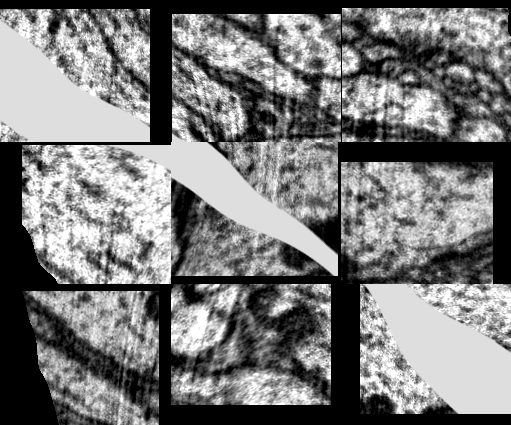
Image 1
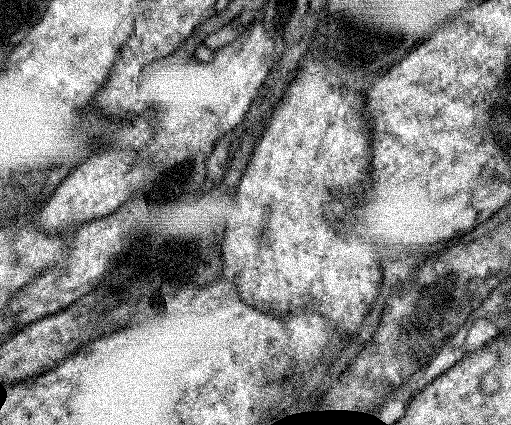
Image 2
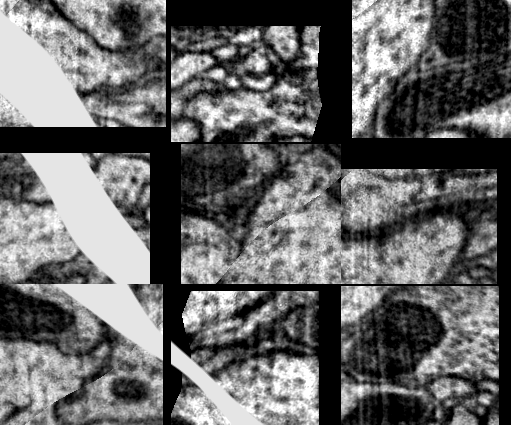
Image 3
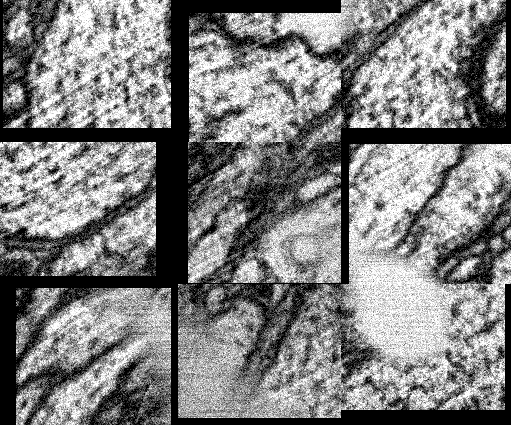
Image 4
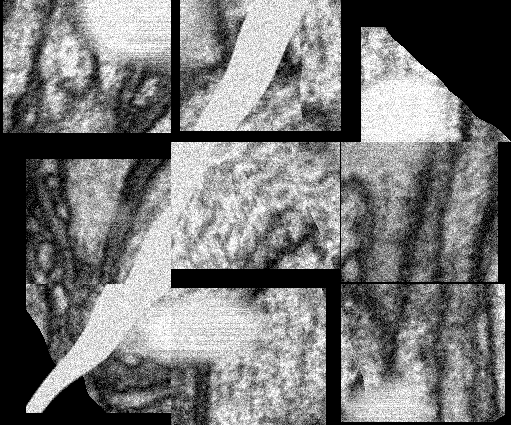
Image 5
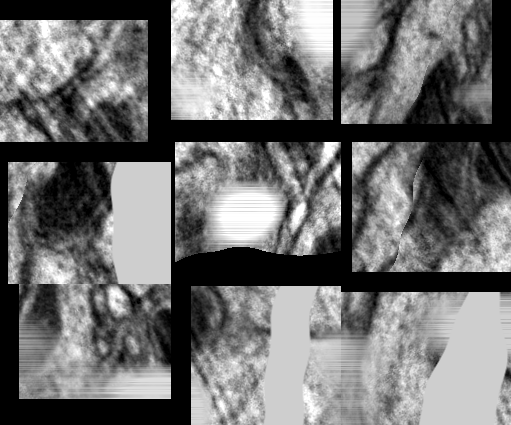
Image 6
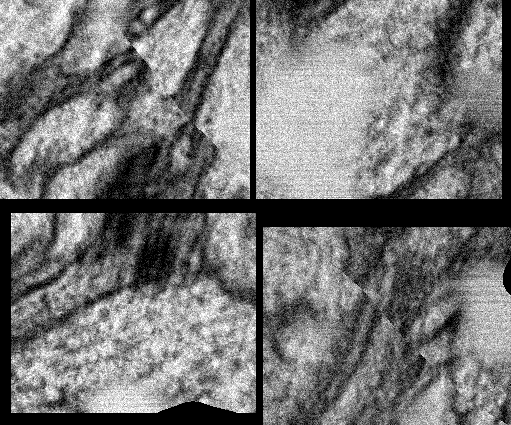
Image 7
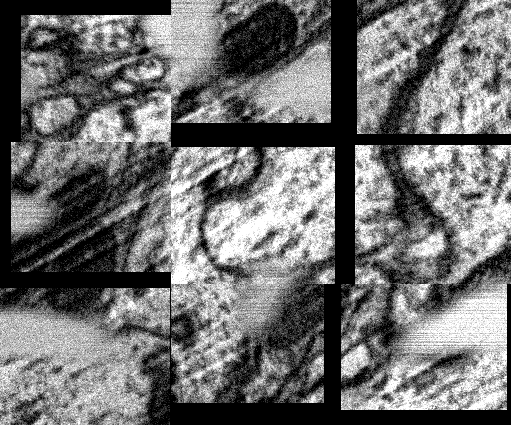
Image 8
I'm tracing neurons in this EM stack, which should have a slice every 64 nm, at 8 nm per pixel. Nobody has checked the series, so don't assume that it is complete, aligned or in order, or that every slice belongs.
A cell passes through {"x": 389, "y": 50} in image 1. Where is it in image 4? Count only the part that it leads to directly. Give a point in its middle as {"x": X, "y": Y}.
{"x": 496, "y": 245}

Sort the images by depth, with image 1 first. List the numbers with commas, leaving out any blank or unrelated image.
1, 5, 4, 7, 2, 6, 8, 3

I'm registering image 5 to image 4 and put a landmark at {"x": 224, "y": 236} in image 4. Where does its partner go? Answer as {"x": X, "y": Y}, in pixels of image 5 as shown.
{"x": 466, "y": 207}

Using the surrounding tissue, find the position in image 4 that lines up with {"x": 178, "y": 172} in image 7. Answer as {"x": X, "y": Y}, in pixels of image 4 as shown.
{"x": 16, "y": 41}

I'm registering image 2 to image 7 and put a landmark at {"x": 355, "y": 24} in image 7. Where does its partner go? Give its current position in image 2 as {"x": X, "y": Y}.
{"x": 426, "y": 70}

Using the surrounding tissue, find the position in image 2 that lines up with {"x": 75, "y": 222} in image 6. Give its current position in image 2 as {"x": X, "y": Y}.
{"x": 356, "y": 64}

